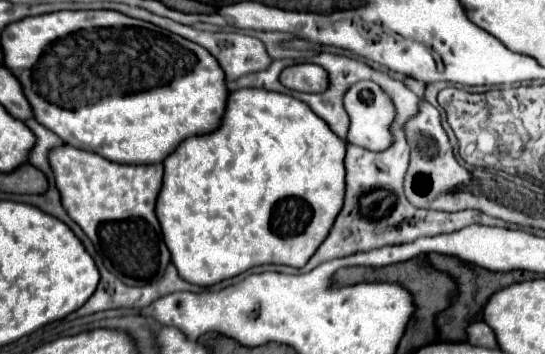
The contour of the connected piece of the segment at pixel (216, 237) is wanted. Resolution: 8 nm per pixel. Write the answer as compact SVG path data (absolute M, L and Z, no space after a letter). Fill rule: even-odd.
M240 89L230 93L228 97L228 109L222 119L222 125L208 135L198 135L190 137L188 141L182 141L180 147L166 157L164 161L164 185L158 195L158 205L156 205L156 215L162 225L162 235L164 243L170 249L172 263L180 271L180 277L184 277L192 285L202 285L210 287L222 279L236 277L250 267L256 265L290 265L290 267L302 267L320 247L320 243L328 237L332 223L336 215L342 209L344 201L344 155L346 155L346 143L332 133L328 123L324 123L306 103L300 99L294 99L284 93L274 93L274 91L264 91L264 89Z

